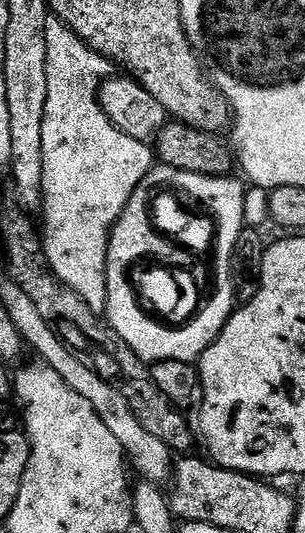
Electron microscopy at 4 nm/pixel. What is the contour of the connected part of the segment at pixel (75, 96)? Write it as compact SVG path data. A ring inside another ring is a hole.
M53 20L49 23L49 31L45 33L47 36L47 44L49 45L49 59L47 60L47 108L45 109L45 123L43 124L43 148L45 149L47 160L43 164L43 192L45 193L45 201L43 203L43 215L45 214L45 230L43 226L43 238L46 243L51 244L51 256L57 263L73 262L73 278L68 279L69 286L75 292L79 292L79 296L83 296L83 300L87 300L87 304L91 309L101 312L104 311L107 304L107 276L105 275L105 265L107 264L107 254L109 252L109 237L113 232L113 226L119 220L119 216L123 212L123 208L131 200L131 196L135 192L135 188L144 178L149 175L149 171L155 165L155 154L146 143L139 140L131 140L131 136L127 136L123 132L119 132L115 128L115 124L103 112L99 101L99 91L101 83L114 73L115 67L112 62L108 62L103 55L95 52L86 44L79 36L75 36L75 32L71 32L69 27L60 20Z

